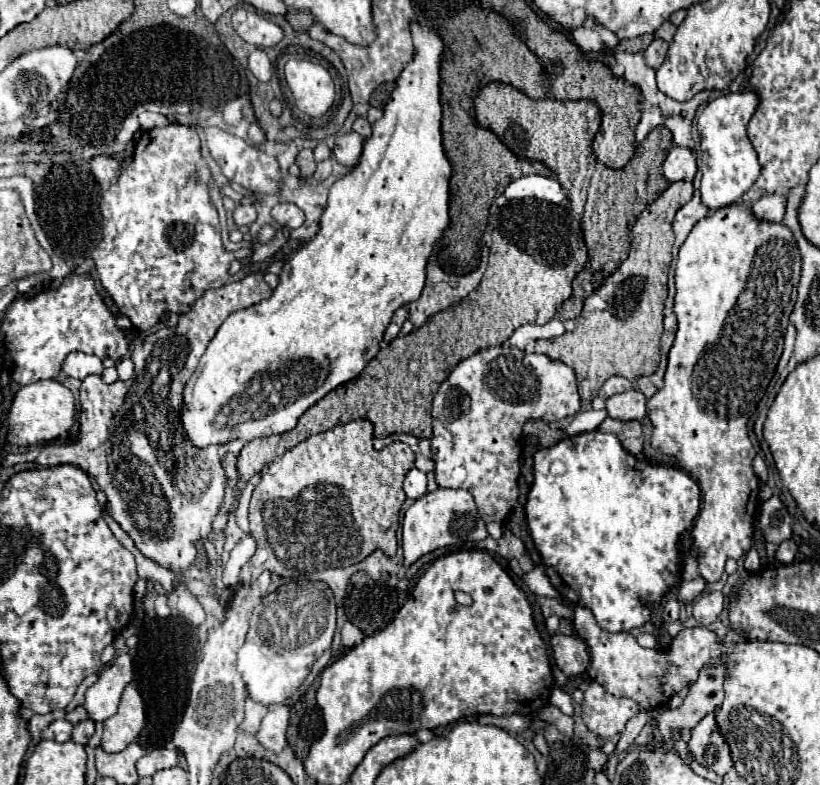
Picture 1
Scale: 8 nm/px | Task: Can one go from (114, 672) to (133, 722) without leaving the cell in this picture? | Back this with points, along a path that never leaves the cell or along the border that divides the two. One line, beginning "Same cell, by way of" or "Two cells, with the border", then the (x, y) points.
Two cells, with the border (104, 722), (117, 713), (121, 695), (125, 687), (132, 682)

